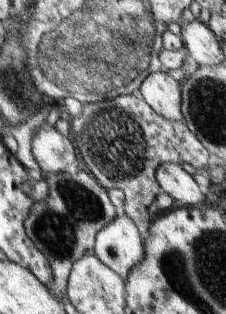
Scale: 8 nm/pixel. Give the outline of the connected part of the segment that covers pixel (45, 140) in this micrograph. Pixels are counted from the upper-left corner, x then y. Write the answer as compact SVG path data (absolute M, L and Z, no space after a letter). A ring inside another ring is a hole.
M41 124L31 140L32 154L43 174L64 172L74 164L76 150L72 142L62 135L55 126Z

